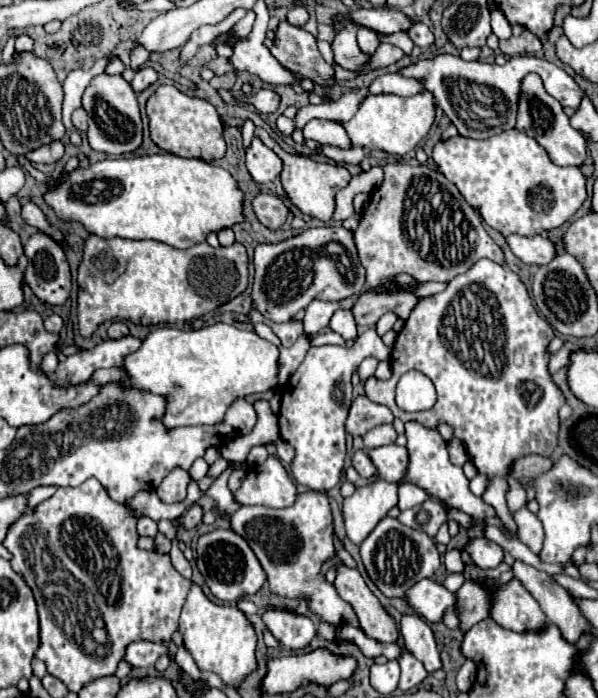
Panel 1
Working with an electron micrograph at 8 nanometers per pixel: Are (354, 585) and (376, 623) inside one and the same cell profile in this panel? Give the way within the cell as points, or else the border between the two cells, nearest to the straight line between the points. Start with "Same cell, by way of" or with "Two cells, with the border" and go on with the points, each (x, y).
Same cell, by way of (362, 602)

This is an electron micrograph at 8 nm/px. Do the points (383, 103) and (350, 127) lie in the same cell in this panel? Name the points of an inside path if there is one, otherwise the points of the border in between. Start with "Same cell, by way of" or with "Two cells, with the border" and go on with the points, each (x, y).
Same cell, by way of (380, 121)

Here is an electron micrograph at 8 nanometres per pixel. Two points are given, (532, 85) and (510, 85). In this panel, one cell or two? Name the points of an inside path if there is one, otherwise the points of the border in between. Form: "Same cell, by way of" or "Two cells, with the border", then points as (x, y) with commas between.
Two cells, with the border (515, 128), (517, 101), (521, 92), (520, 82), (528, 74), (538, 74), (542, 79), (546, 92), (556, 98), (563, 107)

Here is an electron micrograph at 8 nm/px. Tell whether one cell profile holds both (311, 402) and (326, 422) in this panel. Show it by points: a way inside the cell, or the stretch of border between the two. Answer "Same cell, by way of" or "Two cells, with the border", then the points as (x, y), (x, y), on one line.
Same cell, by way of (311, 417)

